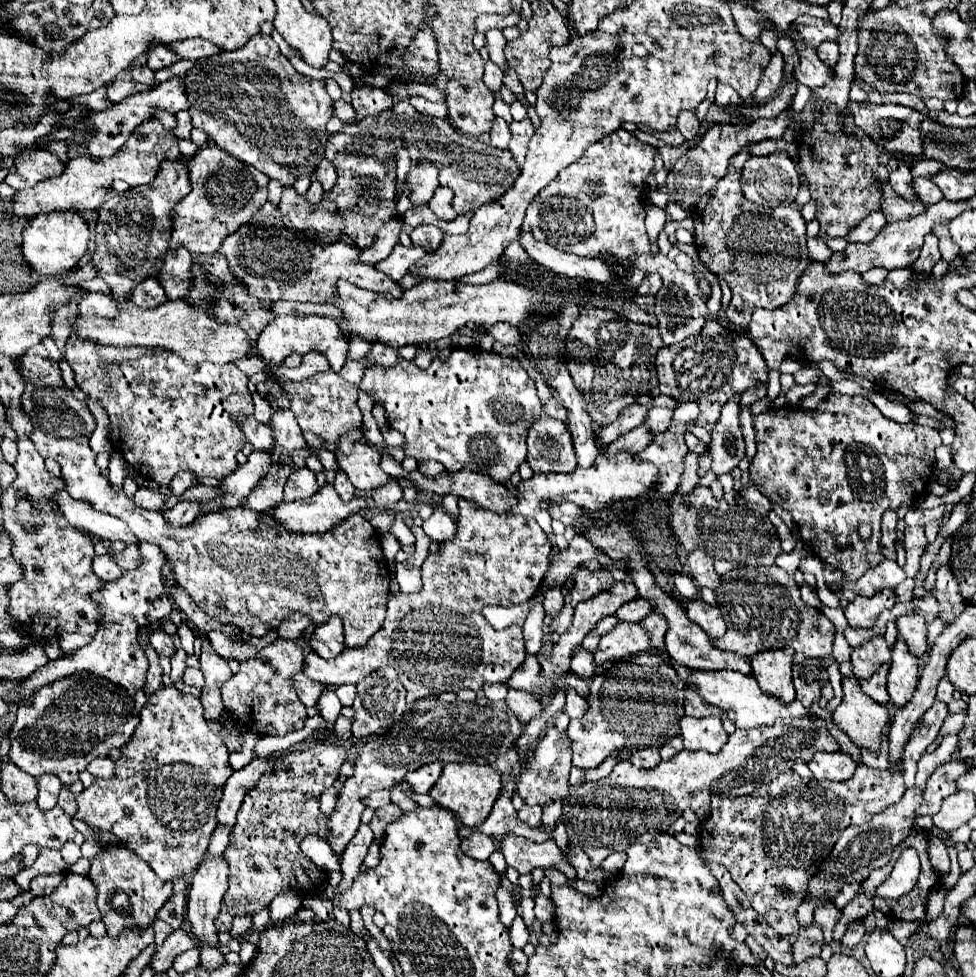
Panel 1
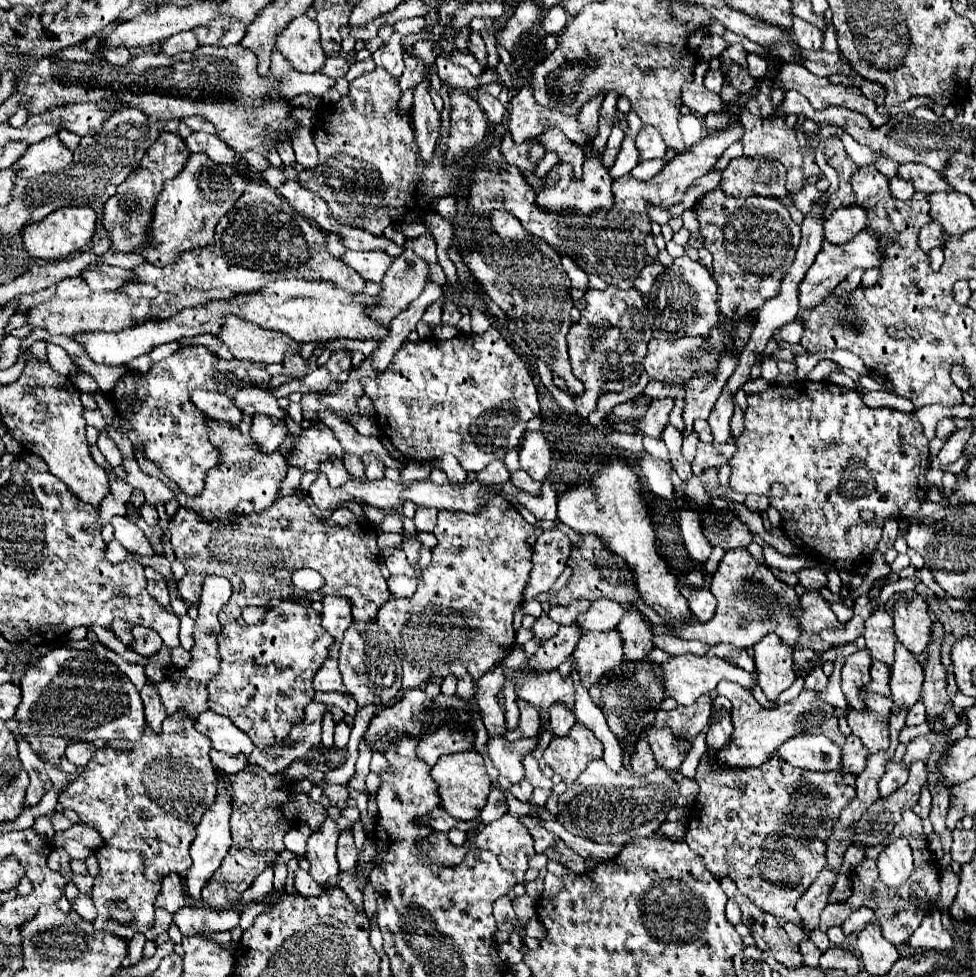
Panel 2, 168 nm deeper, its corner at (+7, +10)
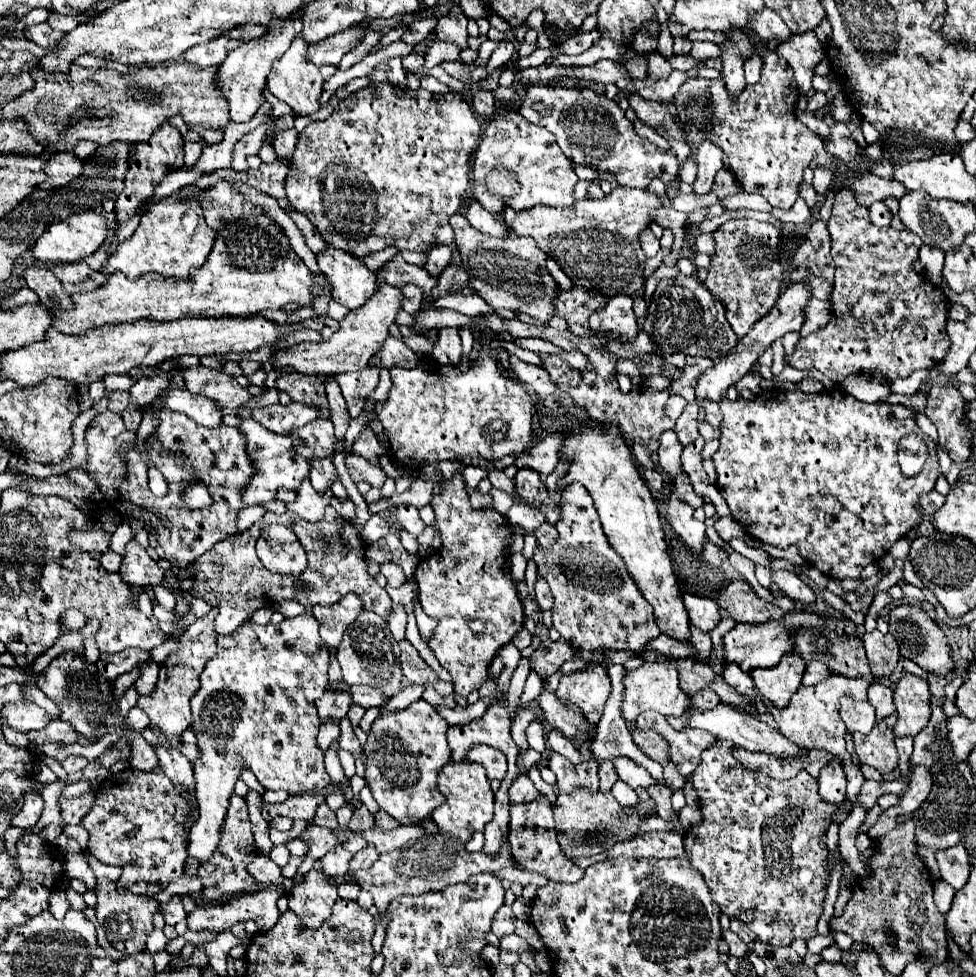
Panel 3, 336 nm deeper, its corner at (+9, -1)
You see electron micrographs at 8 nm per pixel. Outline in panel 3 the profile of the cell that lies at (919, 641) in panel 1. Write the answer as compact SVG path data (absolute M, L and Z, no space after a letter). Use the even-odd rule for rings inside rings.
M898 605L890 611L888 623L890 623L890 635L896 637L902 657L912 659L916 665L920 665L922 669L926 669L934 675L946 675L948 671L954 669L954 663L950 659L950 647L948 647L948 641L946 641L942 629L922 607Z

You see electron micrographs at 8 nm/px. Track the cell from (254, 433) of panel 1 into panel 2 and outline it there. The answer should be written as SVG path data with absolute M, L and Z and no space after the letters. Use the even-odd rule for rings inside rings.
M194 390L190 392L190 402L212 420L224 420L228 424L240 424L242 412L232 404L232 398L218 392Z

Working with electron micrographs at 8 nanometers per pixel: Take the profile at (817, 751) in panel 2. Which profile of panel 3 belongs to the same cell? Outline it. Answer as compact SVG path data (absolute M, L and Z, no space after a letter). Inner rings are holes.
M720 703L714 709L706 711L706 713L692 713L688 727L696 727L696 729L704 729L708 733L712 733L716 739L728 739L734 745L740 745L748 751L760 751L760 753L770 753L770 755L782 755L784 759L788 759L790 755L798 755L798 751L808 751L806 747L798 747L796 743L790 743L786 737L782 737L774 727L770 727L764 721L758 721L750 715L744 715L736 709L732 709L732 705Z

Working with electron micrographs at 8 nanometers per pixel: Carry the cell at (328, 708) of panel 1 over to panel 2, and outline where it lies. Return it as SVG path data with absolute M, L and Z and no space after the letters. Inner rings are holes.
M328 712L328 716L324 716L324 722L322 722L322 744L324 744L324 748L328 748L328 750L334 748L332 734L334 734L334 722L332 722L332 714Z

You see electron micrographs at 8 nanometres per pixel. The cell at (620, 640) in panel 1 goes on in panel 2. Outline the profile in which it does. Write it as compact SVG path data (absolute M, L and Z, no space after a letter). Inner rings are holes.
M616 630L612 632L590 632L584 634L572 654L574 668L580 676L580 684L590 690L610 670L620 666L624 658L622 638Z

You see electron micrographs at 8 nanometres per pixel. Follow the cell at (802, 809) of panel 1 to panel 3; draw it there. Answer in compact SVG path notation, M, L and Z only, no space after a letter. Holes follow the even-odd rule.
M716 741L702 751L700 765L692 773L692 783L698 791L702 821L684 833L686 857L692 869L700 871L712 901L728 917L744 921L764 943L782 947L794 939L808 941L816 935L816 923L822 913L826 887L826 857L828 847L824 833L830 825L830 815L838 811L838 803L826 803L818 795L818 781L808 771L796 777L776 781L764 773L754 773L732 757L734 743Z

